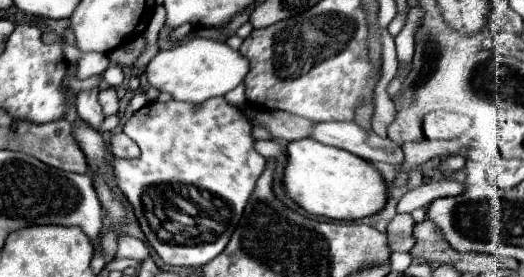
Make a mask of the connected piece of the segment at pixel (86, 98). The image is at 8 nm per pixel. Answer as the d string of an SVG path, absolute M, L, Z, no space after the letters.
M94 87L88 91L80 91L76 95L76 111L78 111L80 119L90 123L94 129L98 129L100 123L104 121L102 107L98 103L98 91L100 91L100 87Z

